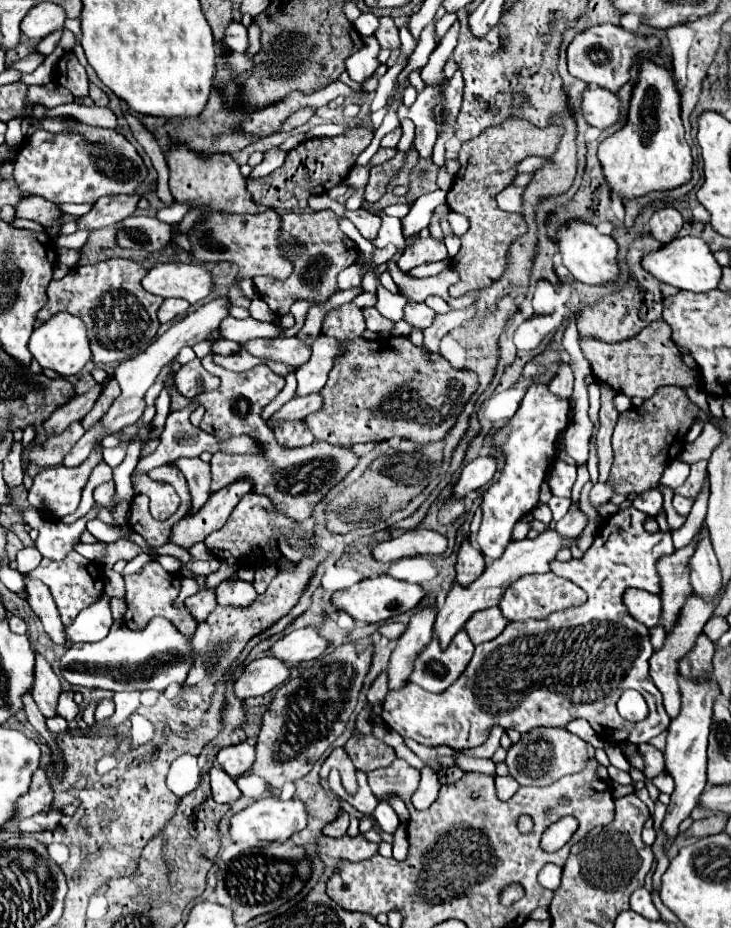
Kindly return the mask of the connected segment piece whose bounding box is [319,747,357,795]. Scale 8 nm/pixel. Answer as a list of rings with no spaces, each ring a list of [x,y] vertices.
[[[343,747],[333,749],[333,753],[325,759],[325,763],[323,763],[323,767],[321,767],[321,773],[319,773],[321,779],[327,779],[327,775],[329,775],[331,769],[337,769],[337,771],[341,773],[341,785],[345,787],[345,791],[347,791],[349,795],[355,795],[355,791],[357,791],[355,767],[353,767],[349,755],[345,755]]]

